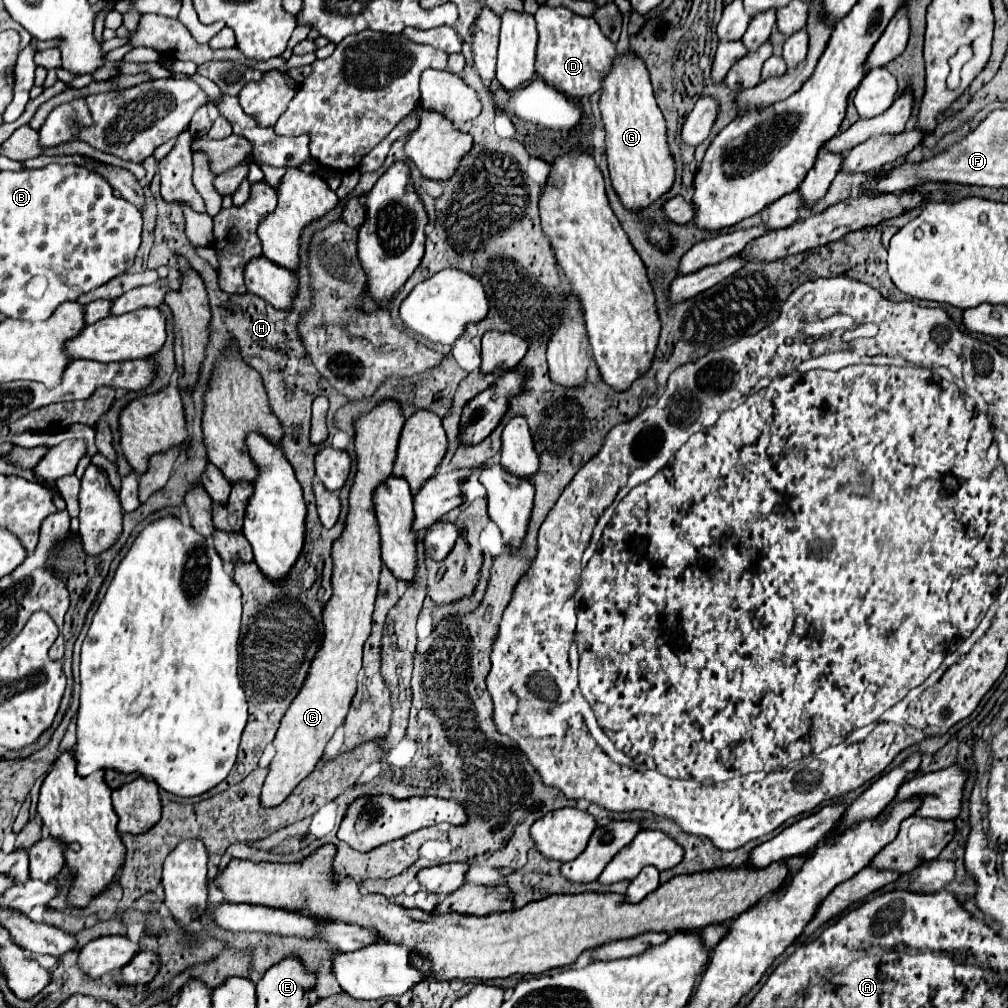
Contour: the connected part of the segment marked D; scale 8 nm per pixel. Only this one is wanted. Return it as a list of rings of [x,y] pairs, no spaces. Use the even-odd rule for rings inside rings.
[[[540,6],[534,14],[538,24],[538,52],[536,52],[536,72],[556,90],[568,96],[590,96],[600,90],[600,78],[612,66],[616,56],[616,46],[602,34],[598,22],[592,16],[580,16],[564,6],[548,8]]]

